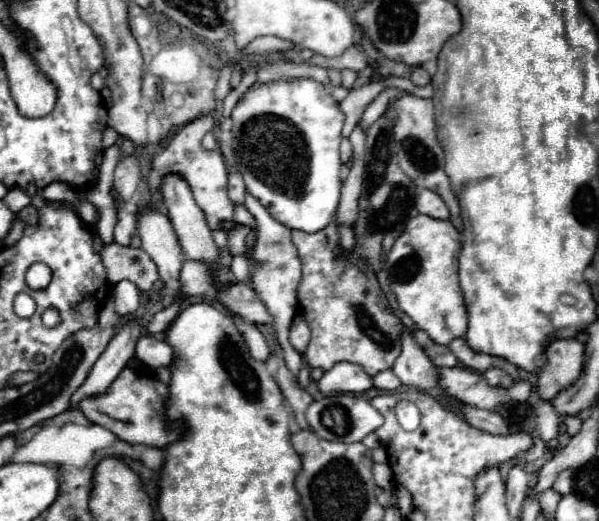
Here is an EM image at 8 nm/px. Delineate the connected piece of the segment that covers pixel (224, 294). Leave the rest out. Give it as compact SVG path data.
M235 283L227 289L221 289L215 299L221 301L229 311L251 323L273 323L267 307L261 303L259 297L255 297L255 291L247 283Z

